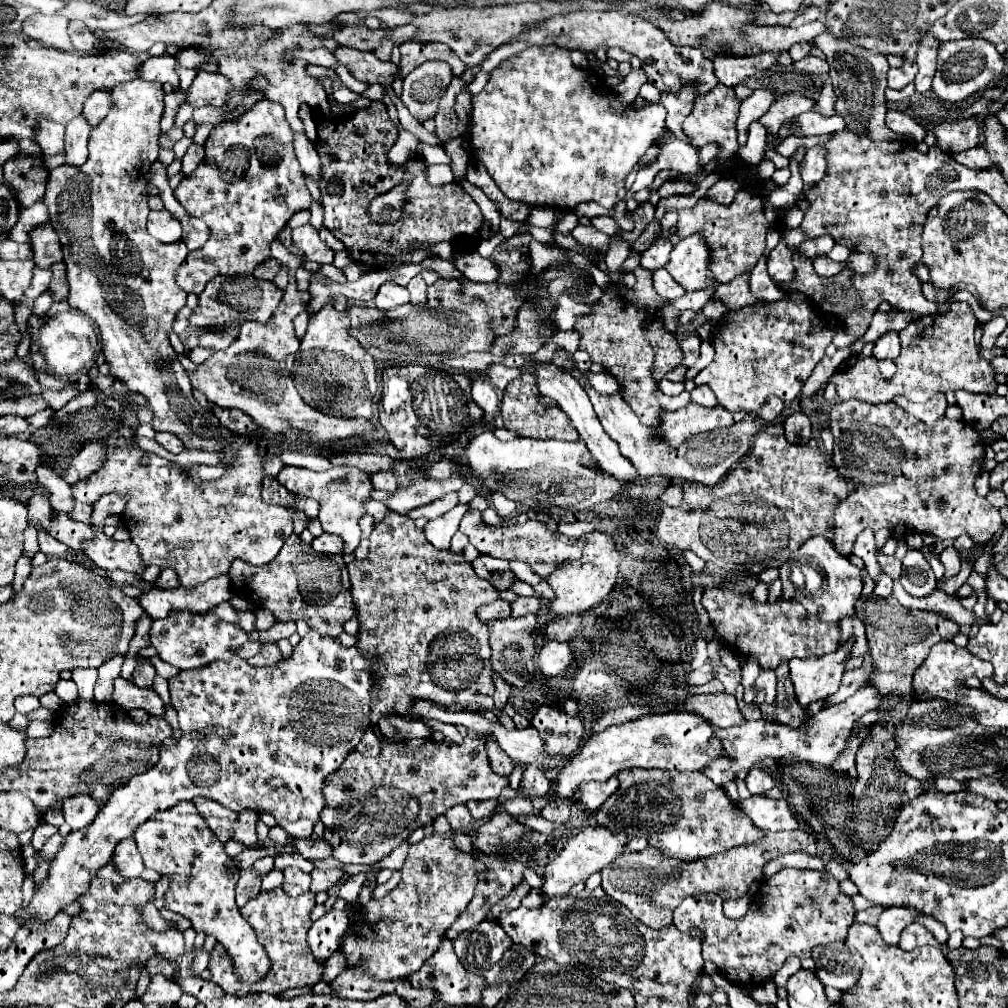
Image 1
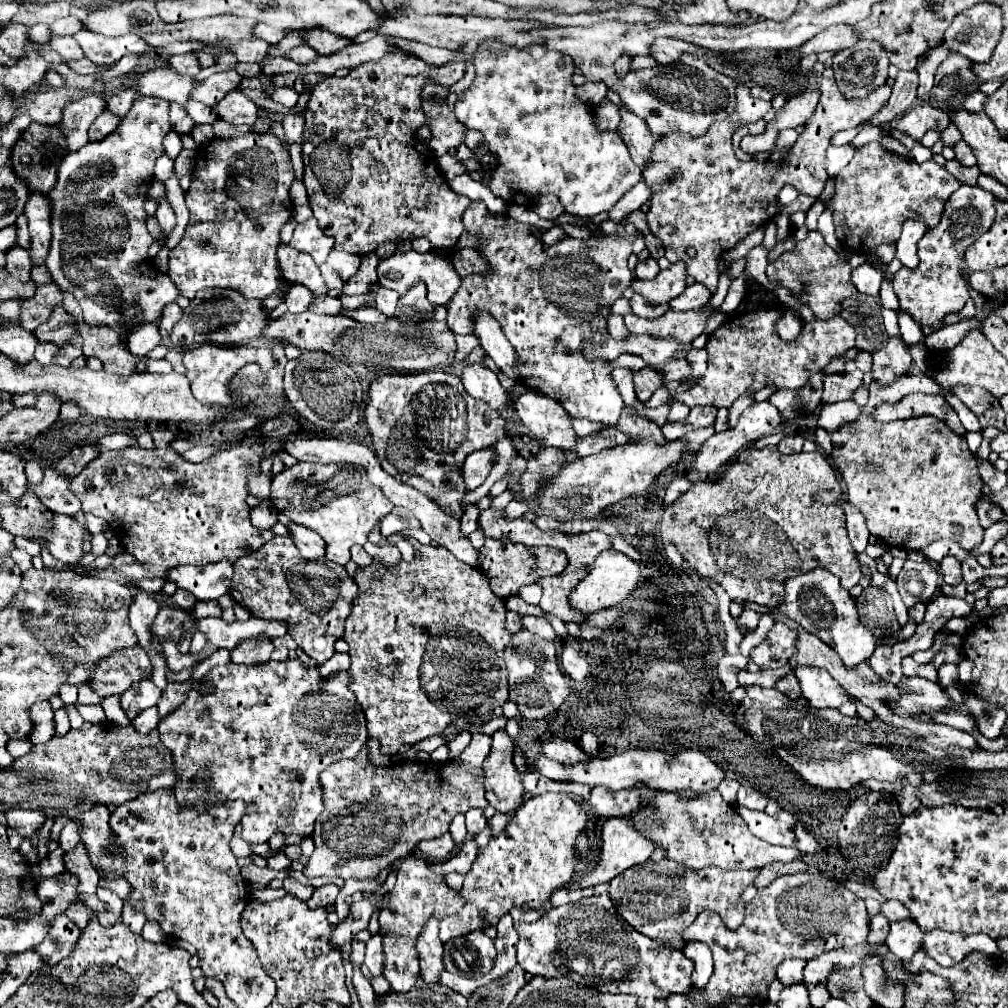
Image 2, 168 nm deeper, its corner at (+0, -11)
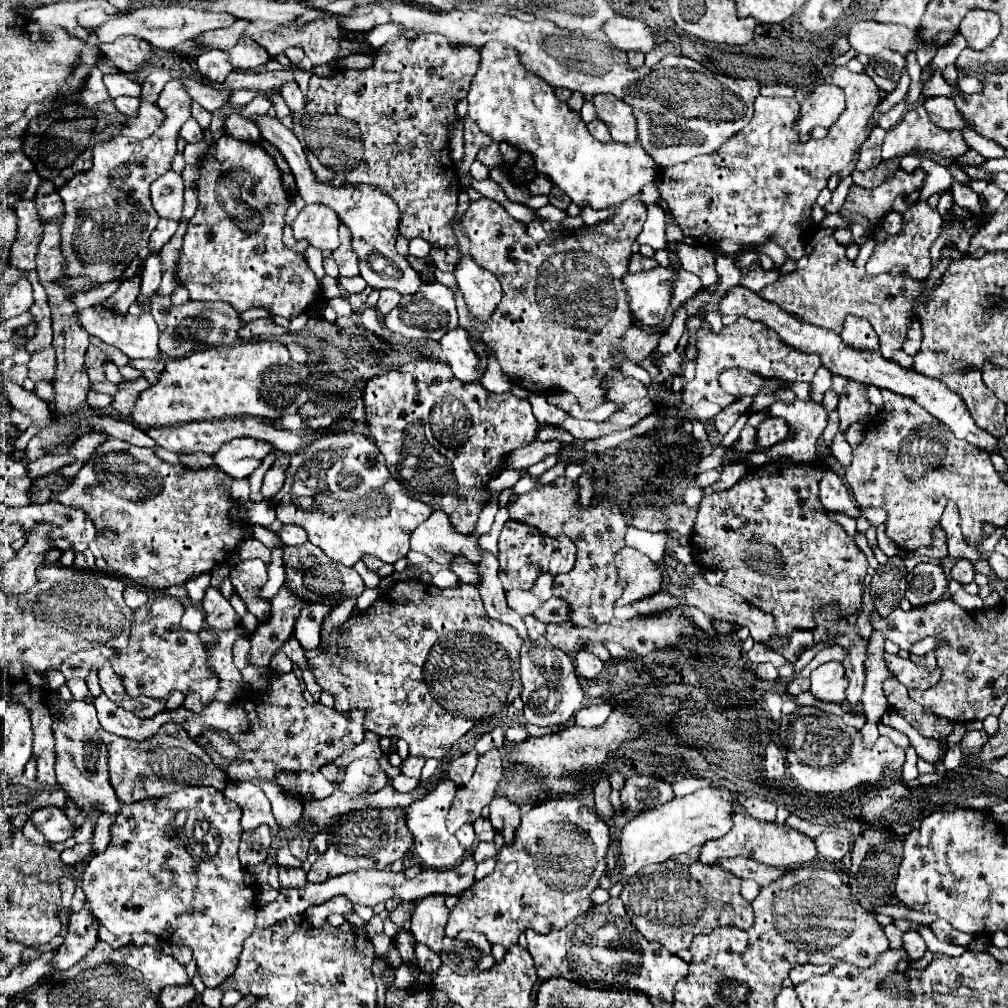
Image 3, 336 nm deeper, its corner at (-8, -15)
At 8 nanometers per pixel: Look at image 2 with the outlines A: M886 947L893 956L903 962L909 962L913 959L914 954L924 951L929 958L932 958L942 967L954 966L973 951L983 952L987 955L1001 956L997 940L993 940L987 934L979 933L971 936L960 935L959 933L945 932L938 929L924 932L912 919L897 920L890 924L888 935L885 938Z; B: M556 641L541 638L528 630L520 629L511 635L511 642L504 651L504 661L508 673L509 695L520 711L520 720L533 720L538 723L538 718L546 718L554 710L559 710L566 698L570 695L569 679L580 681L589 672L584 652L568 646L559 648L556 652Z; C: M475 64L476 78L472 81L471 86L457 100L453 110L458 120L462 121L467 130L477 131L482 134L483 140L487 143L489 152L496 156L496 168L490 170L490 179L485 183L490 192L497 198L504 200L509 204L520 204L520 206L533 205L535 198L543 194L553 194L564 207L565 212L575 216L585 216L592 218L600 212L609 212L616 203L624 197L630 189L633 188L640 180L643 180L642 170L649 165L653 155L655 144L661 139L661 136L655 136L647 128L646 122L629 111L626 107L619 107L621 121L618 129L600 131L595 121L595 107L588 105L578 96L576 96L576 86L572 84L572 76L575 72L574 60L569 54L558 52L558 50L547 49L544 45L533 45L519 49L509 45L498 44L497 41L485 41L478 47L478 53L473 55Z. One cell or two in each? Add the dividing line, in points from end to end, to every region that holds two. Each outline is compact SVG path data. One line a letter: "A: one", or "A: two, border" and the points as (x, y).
A: one
B: two, border (559, 652), (558, 664), (560, 670), (568, 679)
C: two, border (617, 129), (629, 151), (631, 159), (642, 169)

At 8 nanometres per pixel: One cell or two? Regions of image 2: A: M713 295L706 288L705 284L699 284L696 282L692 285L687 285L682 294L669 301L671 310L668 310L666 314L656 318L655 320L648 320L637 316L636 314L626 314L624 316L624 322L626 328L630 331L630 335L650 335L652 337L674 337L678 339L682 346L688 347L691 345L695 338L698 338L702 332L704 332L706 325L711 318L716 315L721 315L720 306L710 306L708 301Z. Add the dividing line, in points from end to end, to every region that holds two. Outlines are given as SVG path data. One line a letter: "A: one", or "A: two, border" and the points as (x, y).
A: two, border (707, 303), (693, 309), (671, 309)

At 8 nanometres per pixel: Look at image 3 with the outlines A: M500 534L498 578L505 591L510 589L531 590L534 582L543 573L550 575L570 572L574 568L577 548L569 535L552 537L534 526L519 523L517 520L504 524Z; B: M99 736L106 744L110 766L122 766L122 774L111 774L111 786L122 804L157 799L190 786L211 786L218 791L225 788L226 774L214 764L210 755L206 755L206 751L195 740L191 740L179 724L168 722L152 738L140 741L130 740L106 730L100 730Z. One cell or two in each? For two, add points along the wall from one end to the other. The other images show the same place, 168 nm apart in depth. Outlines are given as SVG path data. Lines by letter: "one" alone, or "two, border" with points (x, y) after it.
A: one
B: one

